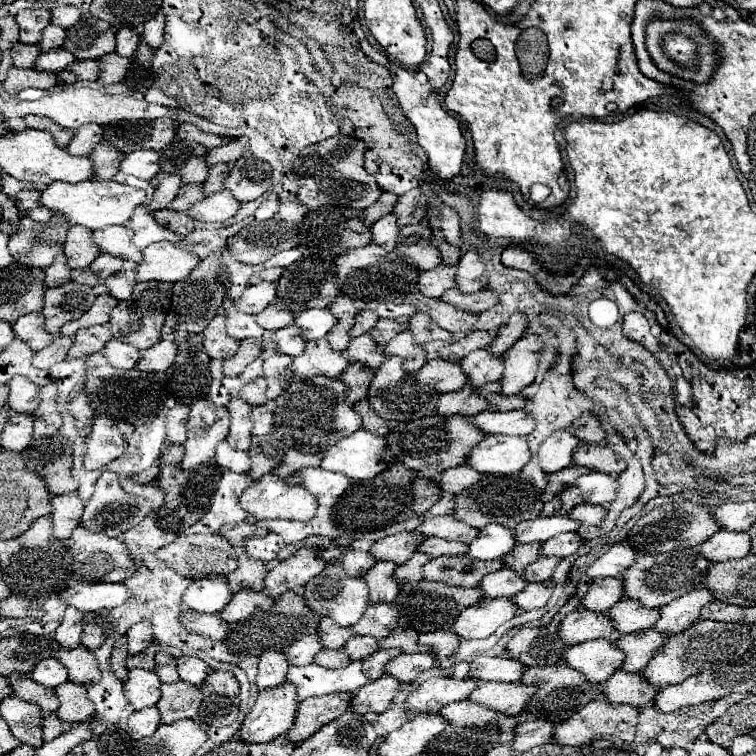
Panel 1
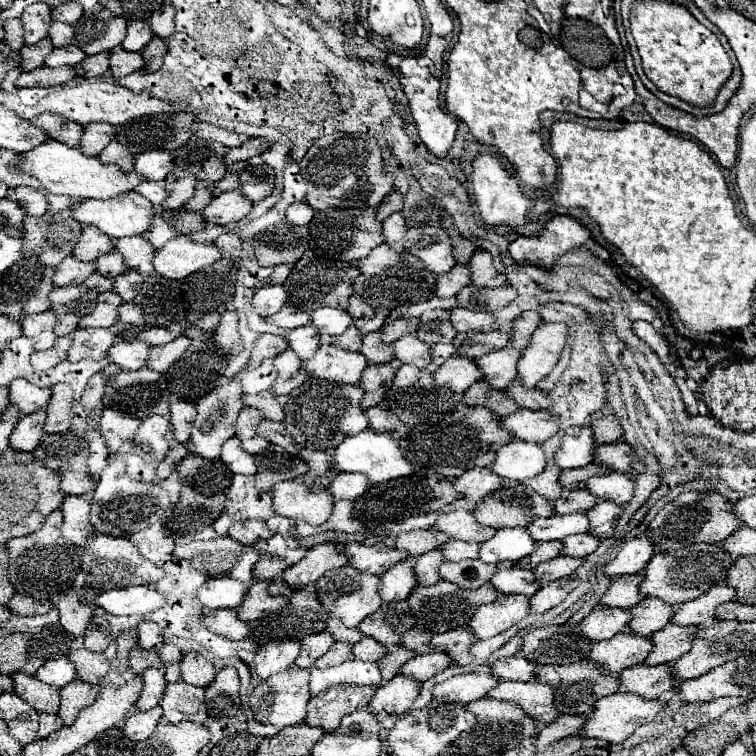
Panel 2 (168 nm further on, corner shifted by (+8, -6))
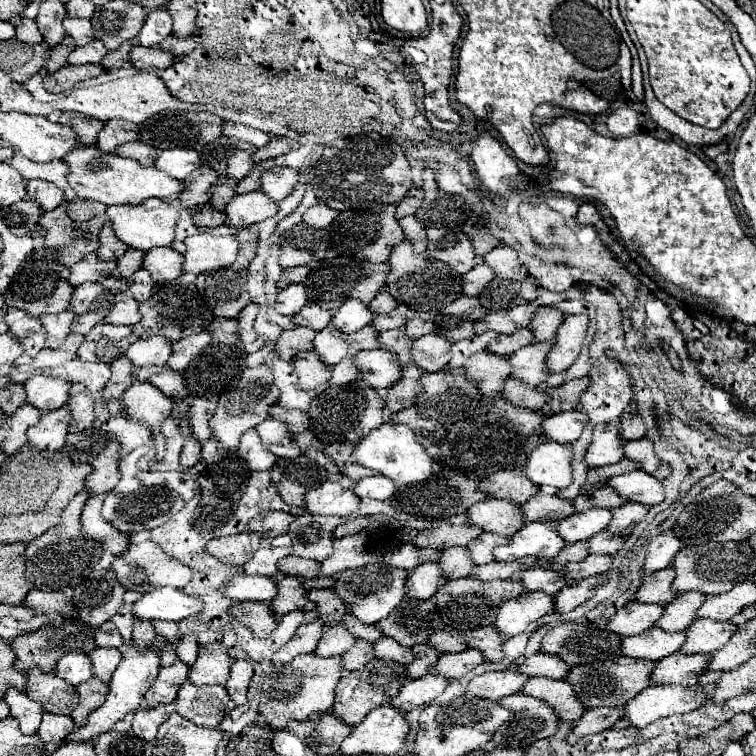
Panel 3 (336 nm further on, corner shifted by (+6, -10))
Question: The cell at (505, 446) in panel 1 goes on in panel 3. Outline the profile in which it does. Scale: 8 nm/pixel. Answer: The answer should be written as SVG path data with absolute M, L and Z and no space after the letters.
M542 442L532 450L520 468L522 474L538 486L566 488L572 482L570 474L570 448L566 444Z

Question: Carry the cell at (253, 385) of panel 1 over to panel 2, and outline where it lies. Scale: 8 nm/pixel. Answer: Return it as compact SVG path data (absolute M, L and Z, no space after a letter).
M272 392L254 394L254 396L244 396L244 404L250 406L250 408L262 410L268 420L276 420L276 422L282 422L282 420L284 420L284 408L280 406L278 396L272 394Z

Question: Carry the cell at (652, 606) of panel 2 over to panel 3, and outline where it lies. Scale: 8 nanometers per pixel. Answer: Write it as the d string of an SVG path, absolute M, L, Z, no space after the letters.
M700 592L678 594L670 604L664 606L664 614L658 618L656 626L662 630L668 630L668 632L686 630L694 622L696 610L702 606L704 600L706 600L706 596Z

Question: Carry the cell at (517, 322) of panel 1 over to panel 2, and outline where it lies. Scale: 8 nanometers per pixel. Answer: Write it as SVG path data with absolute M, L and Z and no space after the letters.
M530 310L530 312L522 312L522 316L516 320L516 326L512 330L512 340L510 340L510 346L516 348L516 350L524 350L534 334L534 330L542 324L542 318L540 318L540 312L536 310Z

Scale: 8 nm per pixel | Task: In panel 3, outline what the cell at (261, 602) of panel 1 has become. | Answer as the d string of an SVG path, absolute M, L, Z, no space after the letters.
M284 576L282 580L278 580L276 584L276 590L278 590L278 596L272 598L272 612L276 616L284 616L292 610L301 610L304 612L313 611L316 608L316 604L310 602L306 598L306 590L302 588L302 578L298 576Z

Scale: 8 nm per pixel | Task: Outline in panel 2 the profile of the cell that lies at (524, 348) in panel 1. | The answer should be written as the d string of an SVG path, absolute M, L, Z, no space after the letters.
M566 322L542 324L534 332L532 342L528 344L518 362L518 376L526 388L538 386L538 382L552 372L566 346L566 336L568 336Z

